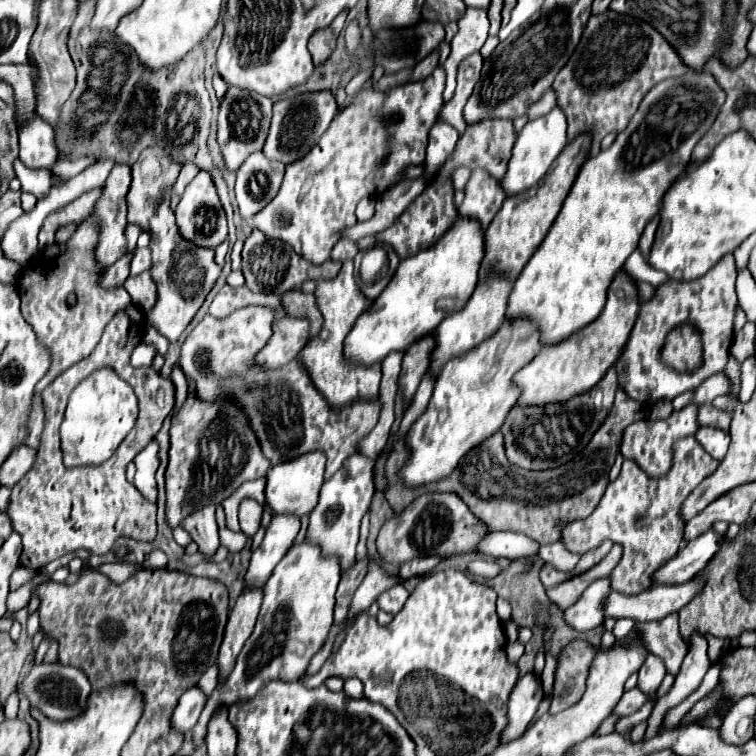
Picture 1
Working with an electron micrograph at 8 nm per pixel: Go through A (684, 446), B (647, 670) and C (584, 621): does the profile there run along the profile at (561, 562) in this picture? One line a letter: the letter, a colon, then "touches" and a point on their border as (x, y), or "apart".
A: touches (568, 550)
B: apart
C: apart

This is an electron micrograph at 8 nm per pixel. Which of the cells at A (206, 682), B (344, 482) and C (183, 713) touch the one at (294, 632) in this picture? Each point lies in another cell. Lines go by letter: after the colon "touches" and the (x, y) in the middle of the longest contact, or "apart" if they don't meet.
A: touches (214, 690)
B: touches (326, 555)
C: touches (200, 714)

